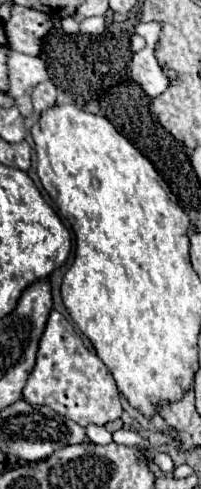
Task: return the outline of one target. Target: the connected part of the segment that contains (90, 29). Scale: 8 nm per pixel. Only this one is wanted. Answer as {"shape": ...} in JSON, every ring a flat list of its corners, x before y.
{"shape":[[89,17,81,23,81,33,87,33,87,35,101,35,103,29,105,29,103,17]]}

